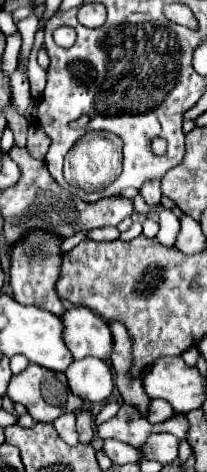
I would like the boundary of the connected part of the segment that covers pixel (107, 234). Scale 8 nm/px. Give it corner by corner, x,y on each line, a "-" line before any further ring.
101,227
101,229
89,231
87,239
91,239
91,241
115,241
115,239
119,239
119,231
117,231
117,227

